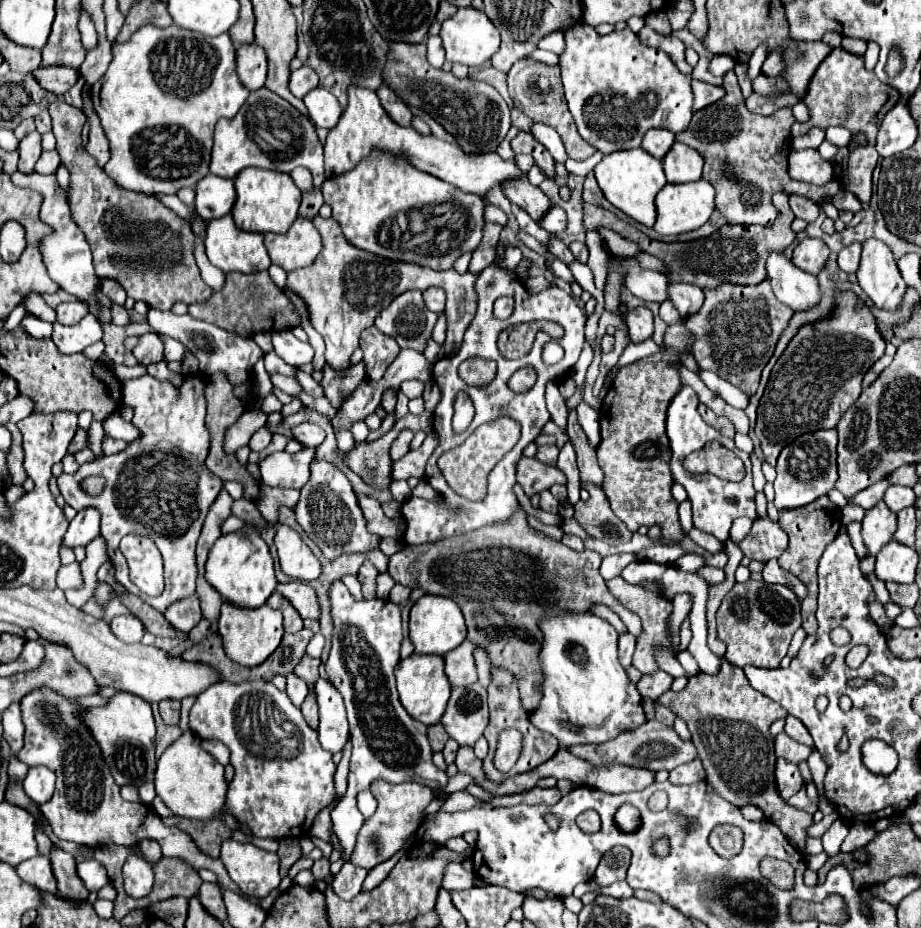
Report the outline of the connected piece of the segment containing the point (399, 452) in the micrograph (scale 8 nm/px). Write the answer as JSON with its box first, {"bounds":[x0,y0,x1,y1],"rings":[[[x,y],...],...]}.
{"bounds":[391,431,413,461],"rings":[[[411,431],[399,433],[399,437],[397,437],[395,443],[391,445],[391,459],[393,459],[393,461],[401,459],[401,457],[411,449],[411,439],[413,439],[413,433],[411,433]]]}

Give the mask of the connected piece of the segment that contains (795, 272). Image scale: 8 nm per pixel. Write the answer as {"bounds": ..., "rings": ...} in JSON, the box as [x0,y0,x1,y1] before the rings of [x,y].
{"bounds":[767,251,819,311],"rings":[[[771,251],[767,257],[767,277],[775,297],[793,311],[809,309],[819,301],[817,277],[801,271],[781,251]]]}

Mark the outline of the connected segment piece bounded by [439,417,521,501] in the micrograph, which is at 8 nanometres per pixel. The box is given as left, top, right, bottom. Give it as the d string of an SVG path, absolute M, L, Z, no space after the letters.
M497 417L495 421L483 423L479 429L475 429L475 433L459 449L451 449L451 451L443 453L443 457L439 459L439 469L443 471L447 483L451 485L453 491L457 491L459 495L463 495L467 499L477 501L485 493L487 473L495 467L495 463L499 459L505 457L507 451L511 451L515 447L515 441L519 435L521 435L521 425L515 419Z

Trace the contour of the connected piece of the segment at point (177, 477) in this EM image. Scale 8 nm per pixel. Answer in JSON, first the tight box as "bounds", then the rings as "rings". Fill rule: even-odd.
{"bounds":[57,375,223,613],"rings":[[[143,375],[137,379],[127,379],[121,383],[121,403],[127,407],[133,407],[133,425],[139,429],[139,437],[131,443],[127,443],[127,449],[119,451],[117,455],[103,455],[101,459],[97,457],[91,463],[85,463],[79,467],[75,475],[61,475],[57,477],[59,491],[63,499],[77,511],[83,507],[97,507],[101,511],[101,535],[107,541],[109,547],[109,559],[115,567],[115,577],[117,581],[131,593],[139,595],[147,605],[153,609],[165,613],[165,609],[181,601],[183,597],[191,597],[195,593],[195,581],[197,581],[197,563],[195,563],[195,545],[197,537],[203,527],[203,519],[219,495],[223,481],[215,477],[207,467],[205,467],[205,457],[209,449],[209,431],[205,427],[205,397],[203,397],[203,387],[207,379],[203,375],[191,375],[185,377],[179,387],[175,387],[169,381],[159,381],[151,375]],[[87,477],[103,477],[105,487],[99,495],[89,495],[83,491],[83,481]],[[129,533],[141,533],[149,539],[155,541],[159,551],[163,553],[165,561],[165,591],[159,597],[147,597],[141,593],[131,581],[129,581],[129,569],[125,563],[125,557],[119,551],[119,541],[129,535]]]}

